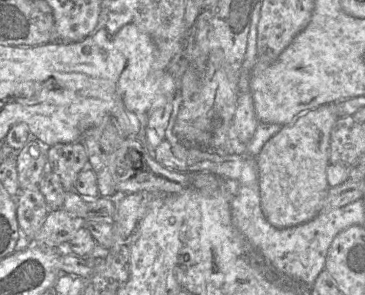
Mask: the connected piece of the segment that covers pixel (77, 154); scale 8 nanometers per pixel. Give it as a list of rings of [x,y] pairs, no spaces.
[[[82,141],[49,146],[48,162],[50,170],[59,176],[65,192],[74,190],[79,173],[89,166],[88,154]]]

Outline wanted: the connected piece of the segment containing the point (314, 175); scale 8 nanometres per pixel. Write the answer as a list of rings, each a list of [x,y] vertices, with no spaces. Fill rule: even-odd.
[[[325,104],[312,110],[309,110],[296,117],[292,123],[282,125],[281,129],[265,143],[263,148],[258,153],[256,161],[260,185],[261,208],[267,221],[275,228],[284,229],[300,225],[302,223],[312,220],[322,211],[325,198],[330,188],[327,181],[327,167],[330,164],[329,151],[331,131],[338,119],[339,116],[337,114],[336,106],[334,104]]]

